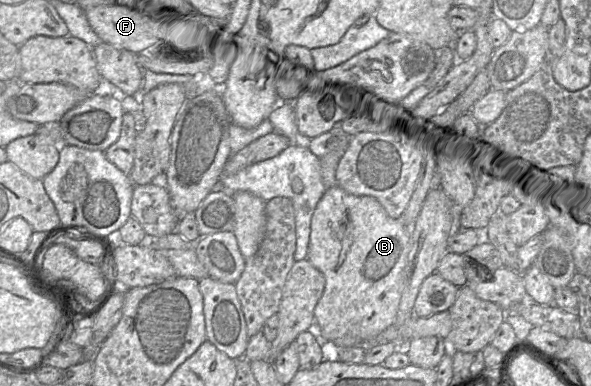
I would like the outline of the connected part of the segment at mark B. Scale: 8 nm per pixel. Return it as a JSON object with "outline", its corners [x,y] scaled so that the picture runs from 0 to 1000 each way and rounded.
{"outline":[[[570,477],[552,487],[526,562],[518,666],[550,720],[547,762],[531,801],[531,852],[545,883],[565,883],[582,870],[631,881],[668,834],[692,725],[695,645],[694,591],[677,567],[657,560],[633,510],[591,503]]]}

